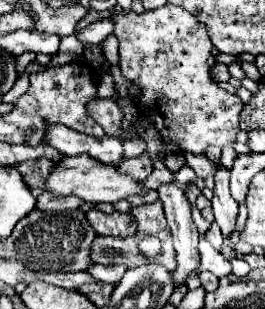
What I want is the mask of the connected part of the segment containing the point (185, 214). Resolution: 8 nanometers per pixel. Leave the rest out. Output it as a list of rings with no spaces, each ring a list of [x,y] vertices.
[[[164,183],[158,187],[158,195],[174,237],[178,265],[170,275],[174,281],[174,289],[178,289],[180,285],[186,285],[188,277],[200,267],[198,227],[192,221],[188,199],[180,187],[176,187],[174,183]]]

